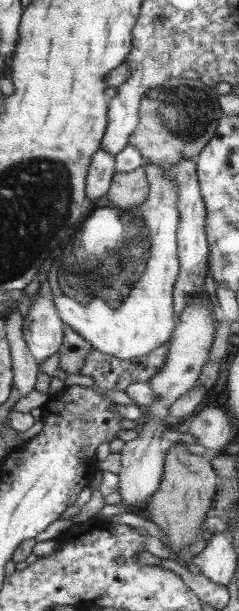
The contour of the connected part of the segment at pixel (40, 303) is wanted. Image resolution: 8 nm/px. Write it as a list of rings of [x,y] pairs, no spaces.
[[[45,284],[43,291],[37,291],[31,299],[31,307],[25,323],[27,347],[39,365],[56,351],[60,351],[65,339],[64,321],[57,313],[51,289]]]

